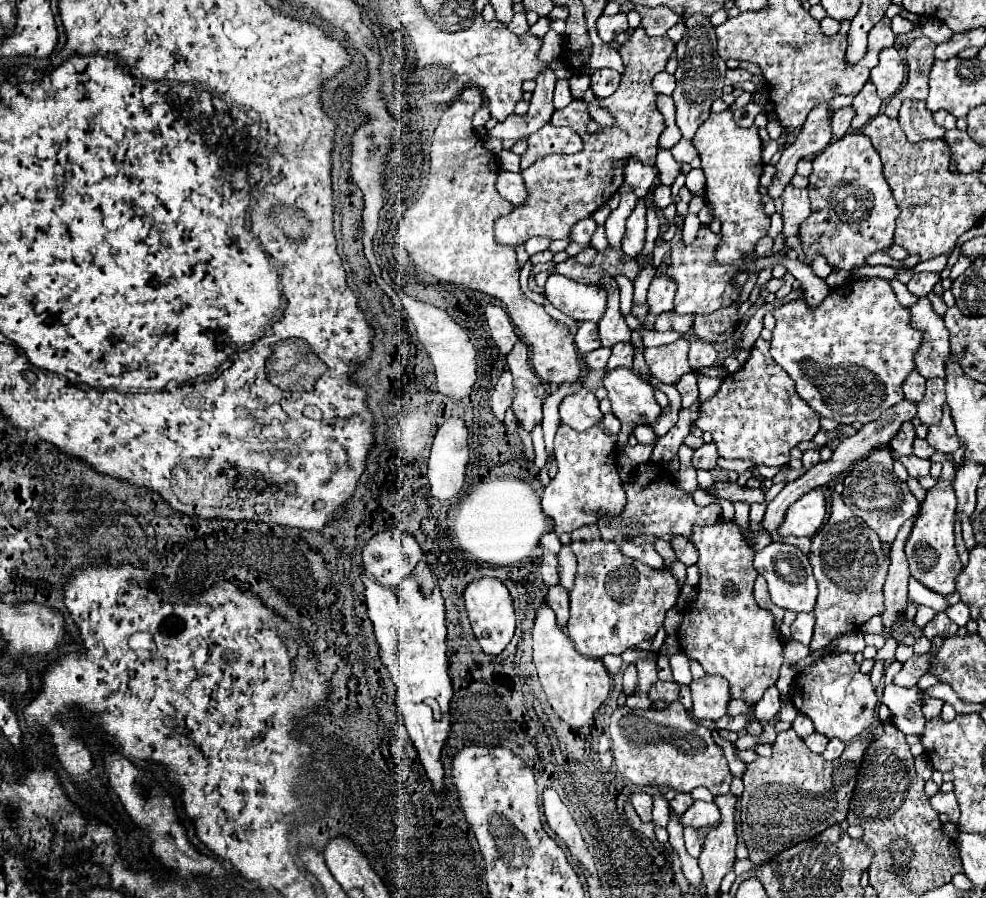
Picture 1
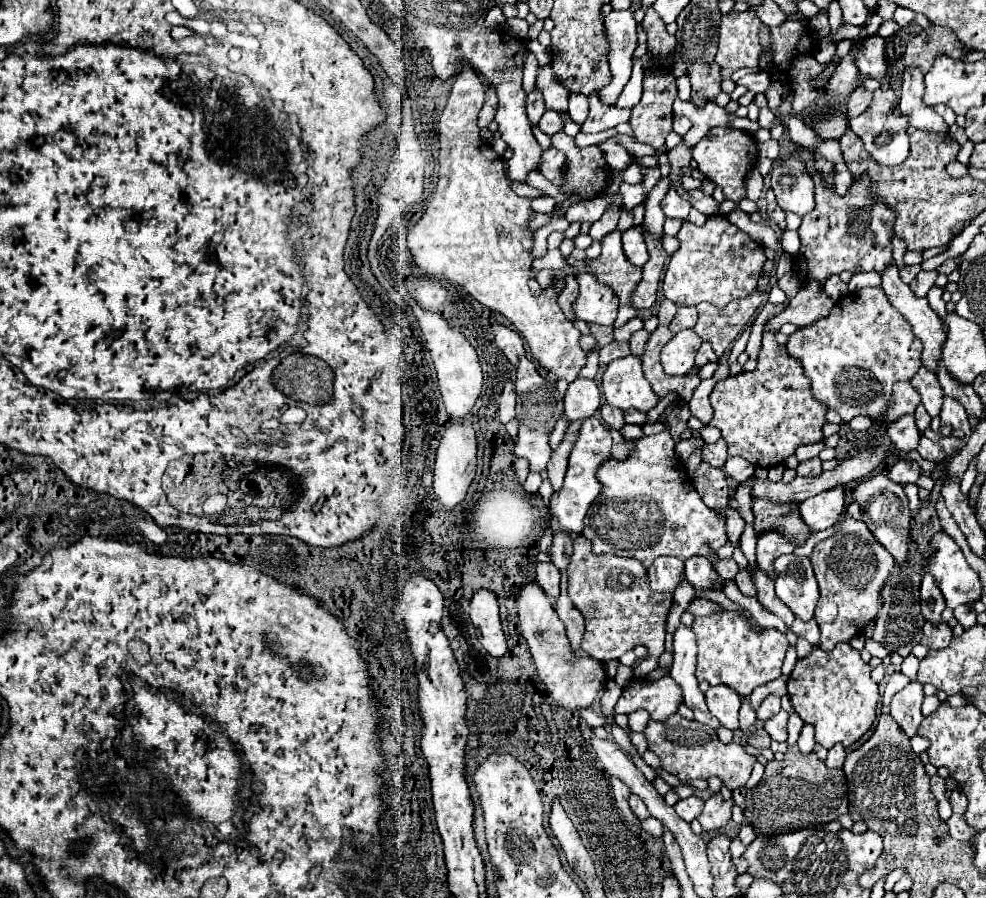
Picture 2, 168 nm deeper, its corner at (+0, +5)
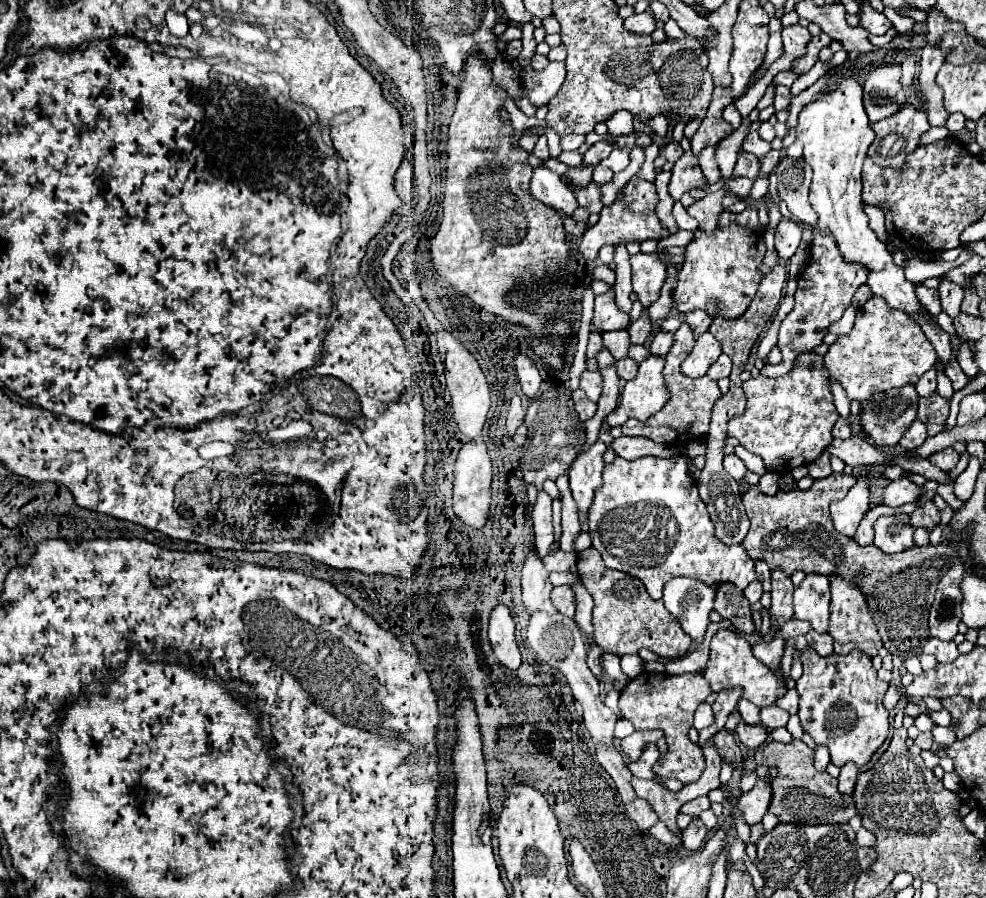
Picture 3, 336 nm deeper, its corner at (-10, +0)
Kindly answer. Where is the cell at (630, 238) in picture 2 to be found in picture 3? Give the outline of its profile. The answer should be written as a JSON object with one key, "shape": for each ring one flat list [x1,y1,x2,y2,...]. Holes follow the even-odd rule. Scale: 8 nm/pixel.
{"shape":[[656,253,632,255,632,287,644,309,648,309,658,297,666,281,666,265]]}

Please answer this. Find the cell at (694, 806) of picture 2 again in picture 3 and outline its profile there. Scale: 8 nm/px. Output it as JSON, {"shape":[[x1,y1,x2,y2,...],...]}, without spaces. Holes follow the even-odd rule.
{"shape":[[696,819,696,821,682,833,684,849,688,849,688,851,698,851,698,849,702,849,702,845,704,845,704,841,706,841,706,833,708,833,706,825,704,825,700,819]]}

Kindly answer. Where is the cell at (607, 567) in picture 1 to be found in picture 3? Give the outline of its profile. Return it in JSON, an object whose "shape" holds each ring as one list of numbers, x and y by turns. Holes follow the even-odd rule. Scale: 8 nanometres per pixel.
{"shape":[[594,547,578,553,578,575,582,585,594,597,594,637,606,653,626,655,638,653,640,647,648,647,662,659,678,659,690,651,692,639,682,631,678,619,668,613,664,603,650,599,640,579,608,569]]}

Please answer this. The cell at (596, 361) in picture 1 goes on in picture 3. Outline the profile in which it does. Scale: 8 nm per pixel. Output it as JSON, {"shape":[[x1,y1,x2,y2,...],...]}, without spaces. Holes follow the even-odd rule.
{"shape":[[626,357,626,359,622,359,622,361,616,363,616,369,618,369,618,377,620,377,620,379,630,381,630,379,636,377,638,365,636,365,636,361,632,361,630,357]]}

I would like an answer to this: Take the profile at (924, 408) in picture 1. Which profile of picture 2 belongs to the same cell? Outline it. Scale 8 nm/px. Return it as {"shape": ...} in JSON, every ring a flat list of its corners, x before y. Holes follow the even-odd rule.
{"shape":[[862,288,842,296,826,318,790,334,786,350,790,358,802,364,804,376,812,382,814,398,826,408,836,410,844,422,858,414,877,420,892,398,894,382,910,380,914,374,910,382,918,388,926,412,930,416,940,414,942,386,934,372,918,370,922,344,880,288]]}

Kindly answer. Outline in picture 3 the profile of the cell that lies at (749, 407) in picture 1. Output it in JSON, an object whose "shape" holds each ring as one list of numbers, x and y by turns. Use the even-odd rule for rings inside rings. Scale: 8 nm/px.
{"shape":[[800,355,800,359,796,359,796,367,788,375,778,379,758,375,744,383,744,391,748,395,748,407,744,415,740,415,740,419,732,419,732,423,728,423,728,435,736,437,750,453,760,455,770,471,782,475,790,473,794,467,810,465,828,447,828,443,832,443,832,427,840,415,832,403,828,369,822,355]]}

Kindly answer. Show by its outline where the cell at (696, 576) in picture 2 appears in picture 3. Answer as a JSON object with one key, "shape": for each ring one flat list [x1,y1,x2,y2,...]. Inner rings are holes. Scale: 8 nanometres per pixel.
{"shape":[[722,583,716,589,716,599,714,599,714,609,728,619,736,631,742,631,746,635,756,631,756,625,752,621,752,609,750,601,744,597,744,593,732,585,732,583]]}

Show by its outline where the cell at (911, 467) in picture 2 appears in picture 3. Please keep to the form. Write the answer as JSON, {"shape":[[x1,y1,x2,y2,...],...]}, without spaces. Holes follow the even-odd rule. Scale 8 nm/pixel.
{"shape":[[898,479,898,481,892,481,884,493,882,493,882,505,888,505,888,507,902,507,904,503,914,503,920,495,922,487,914,485,910,479]]}

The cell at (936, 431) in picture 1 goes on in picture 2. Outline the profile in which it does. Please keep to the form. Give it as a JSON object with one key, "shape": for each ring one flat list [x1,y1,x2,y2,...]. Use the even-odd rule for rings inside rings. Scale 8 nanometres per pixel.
{"shape":[[944,396,942,412,940,412,942,426,950,426,952,430,962,430,966,436,970,436,970,422,966,410,950,396]]}

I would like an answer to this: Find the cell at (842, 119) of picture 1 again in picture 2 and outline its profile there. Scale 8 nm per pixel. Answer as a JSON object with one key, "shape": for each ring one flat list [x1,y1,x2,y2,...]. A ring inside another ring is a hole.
{"shape":[[858,86,858,88,850,94,850,98,848,98,848,102,846,102,846,116,852,118,852,116,862,114,868,104,870,104,870,92,866,92,862,86]]}

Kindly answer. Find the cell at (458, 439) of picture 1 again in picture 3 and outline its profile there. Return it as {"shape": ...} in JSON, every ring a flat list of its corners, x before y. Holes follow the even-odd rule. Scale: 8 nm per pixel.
{"shape":[[464,443,464,447,458,453,458,461,456,461,452,507,454,507,456,517,474,529,482,529,486,525,490,503,492,503,490,483,492,483,492,465,490,465,486,445,484,443]]}

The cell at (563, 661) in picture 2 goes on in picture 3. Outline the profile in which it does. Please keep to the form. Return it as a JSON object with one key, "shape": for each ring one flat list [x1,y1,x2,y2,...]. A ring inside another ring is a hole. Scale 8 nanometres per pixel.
{"shape":[[530,553,526,557,524,569,522,569,522,601,530,609,530,613,558,611,550,601,552,589,554,589,554,585,548,579,548,571,542,563,542,557,538,557,536,553]]}

